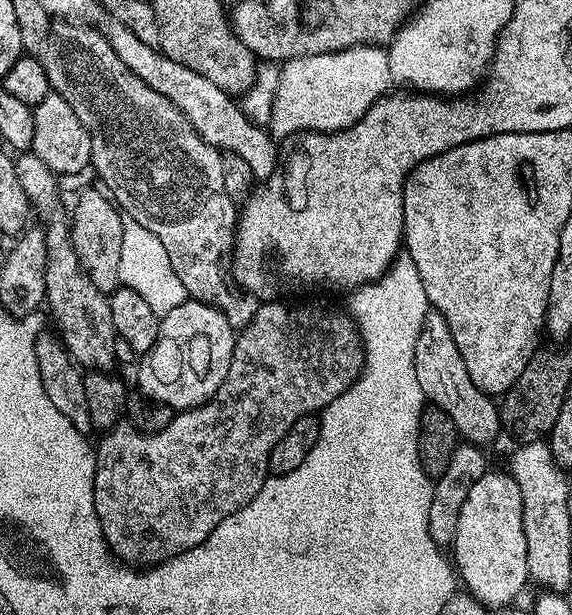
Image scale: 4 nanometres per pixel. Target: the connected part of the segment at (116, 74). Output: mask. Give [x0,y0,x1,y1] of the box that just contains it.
[39,20,259,328]

